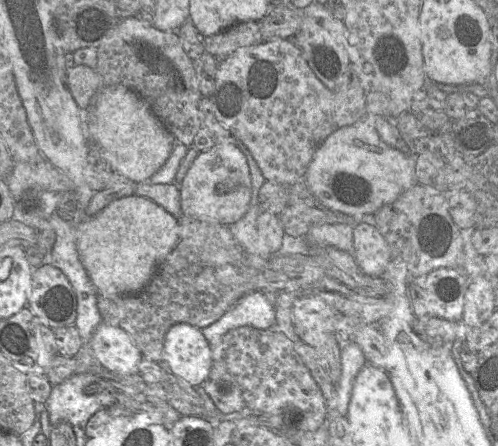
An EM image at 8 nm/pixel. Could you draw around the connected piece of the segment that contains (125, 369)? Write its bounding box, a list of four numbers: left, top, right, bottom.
[88,321,142,375]

